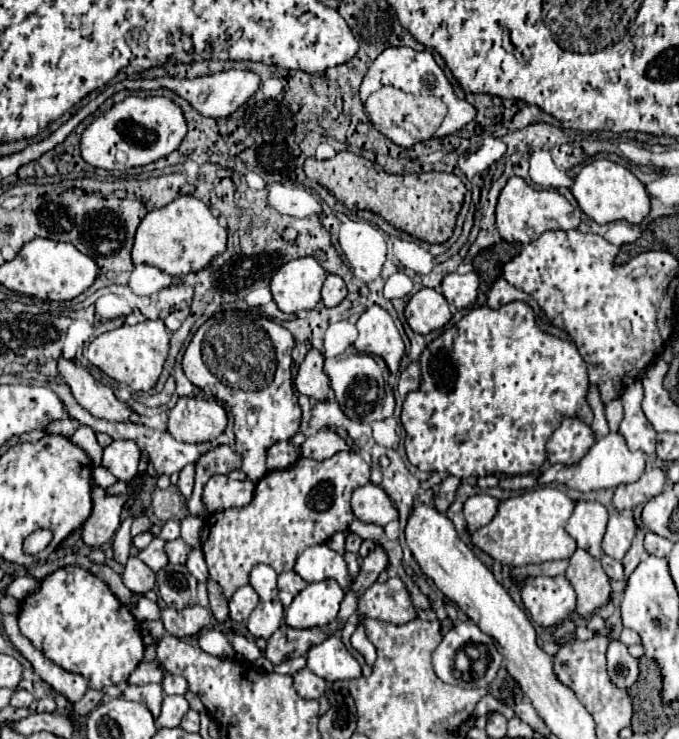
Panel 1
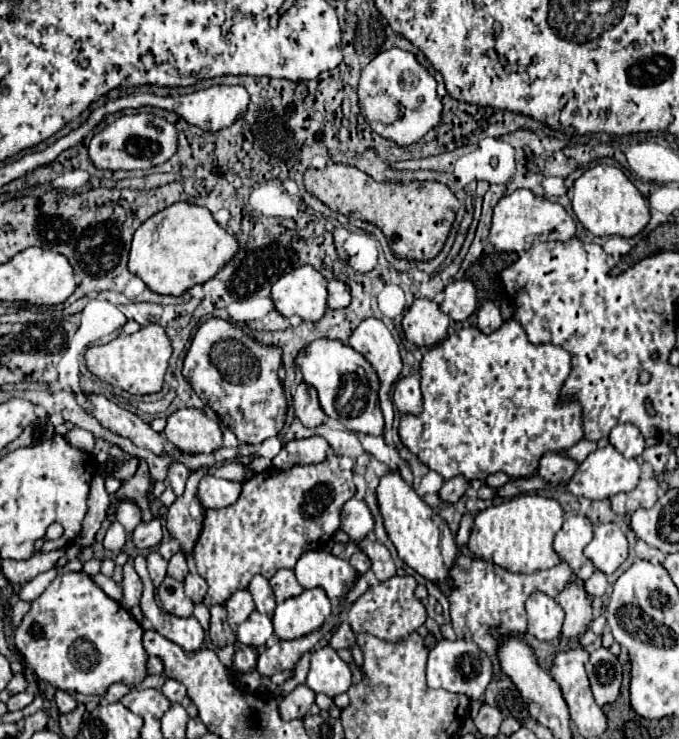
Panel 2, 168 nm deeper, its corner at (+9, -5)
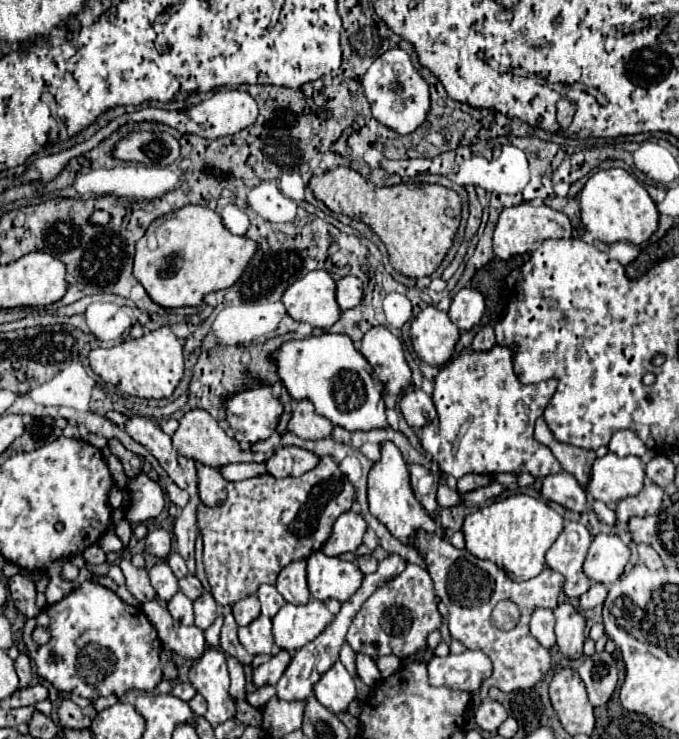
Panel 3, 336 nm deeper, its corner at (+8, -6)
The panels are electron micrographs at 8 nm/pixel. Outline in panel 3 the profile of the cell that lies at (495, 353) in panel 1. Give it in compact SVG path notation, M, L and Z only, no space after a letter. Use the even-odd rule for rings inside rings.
M494 346L488 352L472 352L464 350L454 358L450 364L446 364L440 374L434 380L434 406L438 410L434 434L422 438L420 430L420 442L426 452L432 454L432 460L440 464L440 470L444 474L450 474L454 478L462 478L466 474L498 474L498 472L530 472L536 478L550 476L550 472L560 472L560 464L550 452L548 446L534 440L534 422L538 416L542 416L544 408L548 406L552 394L556 392L556 380L546 380L538 384L524 386L516 378L512 370L512 352L504 346Z

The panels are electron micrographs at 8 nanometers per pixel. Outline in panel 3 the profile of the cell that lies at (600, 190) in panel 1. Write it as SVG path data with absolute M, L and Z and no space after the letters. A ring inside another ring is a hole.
M610 168L592 174L584 190L580 192L580 206L582 224L594 240L600 240L604 244L622 240L642 244L658 230L658 210L654 200L650 198L646 188L622 168Z

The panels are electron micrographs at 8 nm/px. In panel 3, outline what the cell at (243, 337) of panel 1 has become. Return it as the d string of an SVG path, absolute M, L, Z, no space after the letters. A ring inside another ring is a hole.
M258 386L232 396L226 402L226 420L238 442L260 442L276 432L282 404L270 392L270 386Z

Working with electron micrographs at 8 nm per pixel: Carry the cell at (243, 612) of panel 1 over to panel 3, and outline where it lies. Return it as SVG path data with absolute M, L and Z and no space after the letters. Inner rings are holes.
M248 596L240 602L236 602L232 606L232 614L238 622L238 626L246 626L250 624L252 620L256 620L260 616L260 604L258 604L258 598L256 596Z

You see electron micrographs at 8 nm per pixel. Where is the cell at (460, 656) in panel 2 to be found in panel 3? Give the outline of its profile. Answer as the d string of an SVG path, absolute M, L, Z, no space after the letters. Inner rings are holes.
M466 650L464 654L448 654L444 658L434 656L428 662L428 676L430 676L430 684L432 686L446 686L452 690L468 690L468 692L476 692L480 690L484 678L488 678L492 674L492 664L490 658L480 652L480 650Z

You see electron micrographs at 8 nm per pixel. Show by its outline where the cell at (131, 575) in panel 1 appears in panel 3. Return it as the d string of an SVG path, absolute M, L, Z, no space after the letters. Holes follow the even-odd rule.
M122 558L120 560L120 568L126 576L126 588L140 600L140 602L146 602L146 600L154 600L156 598L156 592L150 584L150 578L148 578L148 570L140 570L140 568L134 568L130 560Z

